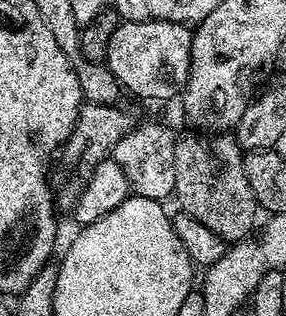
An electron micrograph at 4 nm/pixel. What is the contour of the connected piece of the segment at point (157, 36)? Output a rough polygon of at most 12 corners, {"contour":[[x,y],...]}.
{"contour":[[118,23],[104,63],[124,91],[169,100],[189,77],[190,25]]}

